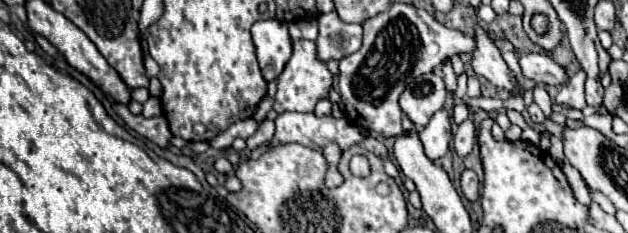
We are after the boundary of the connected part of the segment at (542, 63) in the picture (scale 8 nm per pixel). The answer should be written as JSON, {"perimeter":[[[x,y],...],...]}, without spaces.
{"perimeter":[[[522,54],[518,56],[518,64],[522,76],[534,80],[536,84],[550,84],[558,86],[566,82],[566,72],[558,66],[548,54]]]}

